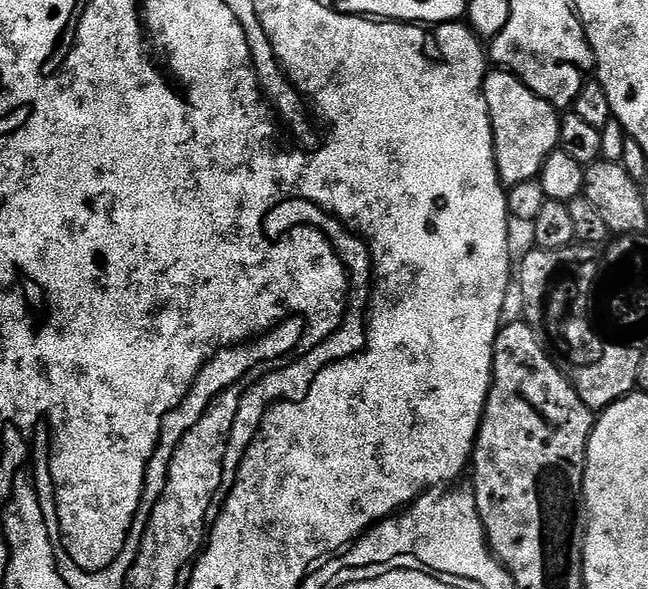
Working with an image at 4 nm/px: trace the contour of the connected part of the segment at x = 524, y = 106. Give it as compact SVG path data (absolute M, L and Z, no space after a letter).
M507 70L489 71L484 80L484 97L492 123L500 183L511 186L537 179L546 158L559 149L561 113Z

